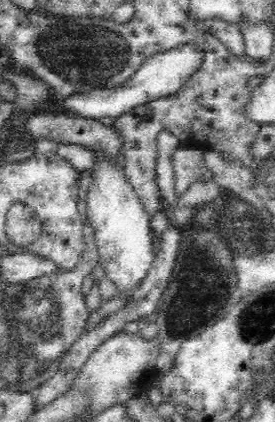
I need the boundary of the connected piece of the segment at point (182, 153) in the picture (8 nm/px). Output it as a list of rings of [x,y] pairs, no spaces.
[[[178,148],[172,155],[174,169],[174,192],[184,194],[192,182],[207,182],[212,179],[202,155],[202,148]]]

